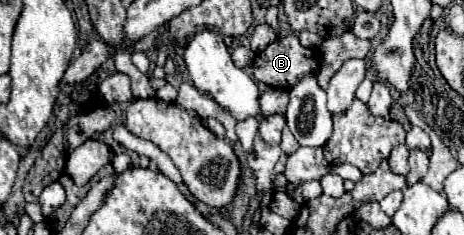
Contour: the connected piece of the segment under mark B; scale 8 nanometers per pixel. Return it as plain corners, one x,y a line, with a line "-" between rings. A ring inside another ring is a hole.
296,35
278,37
254,59
254,77
270,87
290,89
302,73
318,73
318,51
300,45

